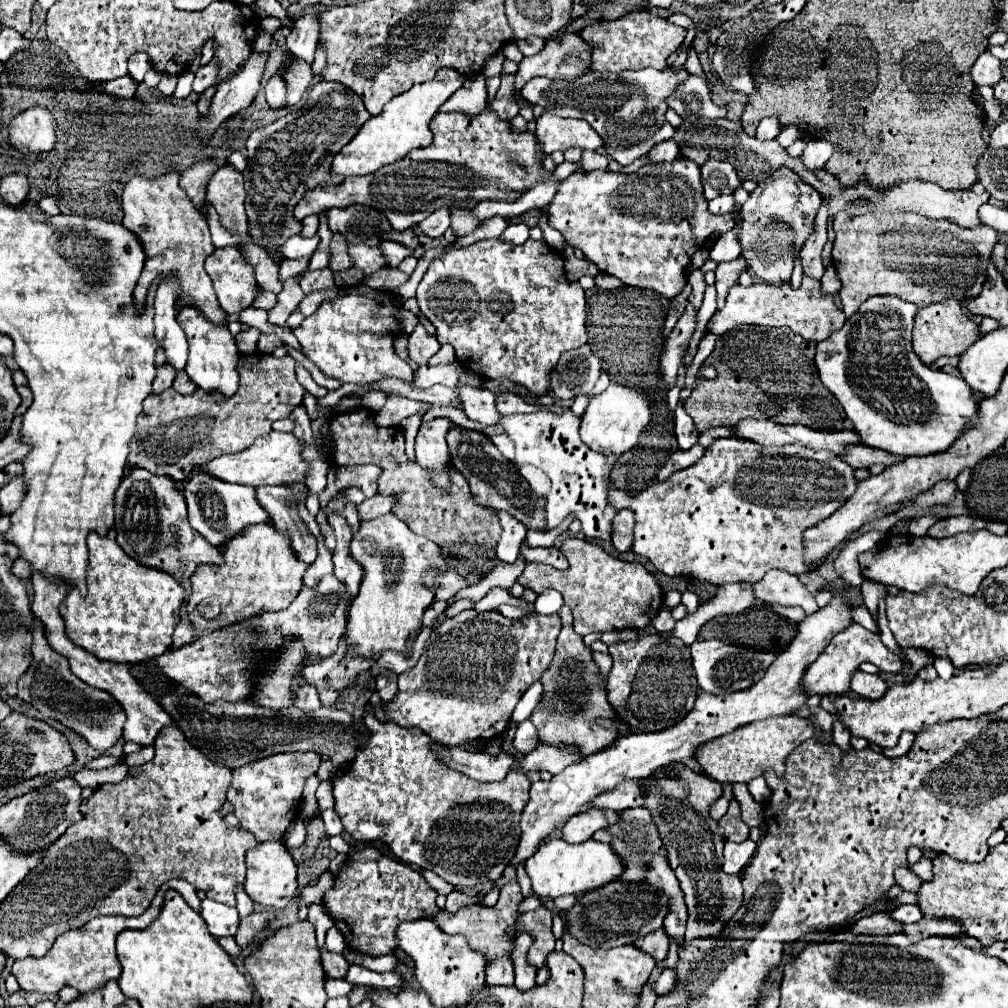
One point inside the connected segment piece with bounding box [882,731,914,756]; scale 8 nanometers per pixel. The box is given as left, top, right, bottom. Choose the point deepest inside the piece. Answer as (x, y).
(904, 744)

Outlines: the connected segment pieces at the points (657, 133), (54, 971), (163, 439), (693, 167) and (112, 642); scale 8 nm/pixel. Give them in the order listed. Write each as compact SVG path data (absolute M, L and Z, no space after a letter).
M670 66L664 72L656 72L652 68L608 76L600 76L600 72L586 72L576 80L532 78L522 90L522 96L530 104L538 104L556 116L586 120L604 140L608 156L612 156L620 166L628 166L636 158L648 154L658 142L672 138L674 128L664 118L668 108L666 96L672 94L684 76L688 76L686 68L674 72Z
M174 878L168 880L166 884L160 886L160 892L152 900L152 906L136 918L124 918L124 916L98 916L92 918L84 928L76 928L70 932L64 932L56 938L54 946L50 952L42 958L22 958L16 960L12 966L12 974L16 976L18 984L26 992L42 992L42 994L58 994L64 986L72 986L78 992L92 992L102 988L110 980L118 980L122 966L116 956L116 936L126 930L126 928L148 928L160 914L160 908L164 904L164 896L168 890L182 890L184 900L198 912L200 910L200 900L196 896L196 890L190 882Z
M240 356L240 386L230 400L222 400L220 394L206 394L200 390L190 396L182 396L172 388L162 392L162 396L150 394L144 400L144 410L138 416L126 468L146 468L158 476L184 480L184 476L188 476L196 464L250 448L258 436L272 430L272 422L288 418L290 412L300 404L302 398L298 396L302 394L302 388L298 386L294 364L296 362L292 356Z
M674 160L672 164L648 164L648 166L642 166L638 172L634 174L620 174L620 172L610 172L608 168L604 170L594 170L594 172L588 172L588 174L582 174L582 172L574 172L572 176L568 176L568 180L564 180L552 200L552 204L548 206L548 212L550 212L550 226L556 228L568 242L570 246L574 248L580 248L586 256L586 260L594 262L602 274L610 274L618 280L622 280L626 286L636 286L636 288L642 288L642 290L654 290L666 298L674 298L676 294L682 292L686 280L684 280L684 268L688 268L690 264L690 258L696 250L700 250L704 246L704 242L708 240L708 236L712 236L714 232L718 230L732 230L735 226L734 213L736 208L730 212L730 214L724 214L724 216L714 216L712 212L708 212L708 202L704 200L704 194L700 192L700 166L692 160Z
M94 532L88 536L88 594L82 598L74 590L60 604L60 614L66 622L66 634L76 646L92 652L98 660L114 662L114 664L138 664L150 658L156 658L170 650L172 632L180 622L182 594L184 588L172 576L160 570L142 568L136 564L124 550L108 538L100 538Z

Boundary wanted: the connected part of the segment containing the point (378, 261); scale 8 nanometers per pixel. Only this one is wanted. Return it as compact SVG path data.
M350 244L348 252L350 252L352 260L354 260L354 266L360 268L366 276L376 272L378 268L384 268L384 258L382 258L380 246L368 248L364 244Z

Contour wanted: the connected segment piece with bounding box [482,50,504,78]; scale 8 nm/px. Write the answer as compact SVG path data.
M498 50L498 54L494 54L490 60L488 60L488 64L484 64L486 68L482 70L482 74L484 76L500 76L500 70L502 70L502 62L504 62L504 54L502 54L502 50Z

